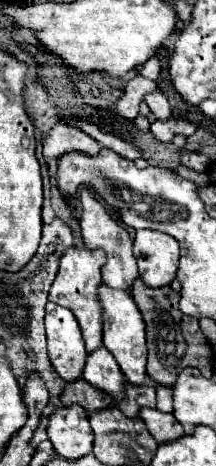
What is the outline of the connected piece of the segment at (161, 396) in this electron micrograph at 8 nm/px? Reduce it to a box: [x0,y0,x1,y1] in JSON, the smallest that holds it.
[156,385,172,411]

